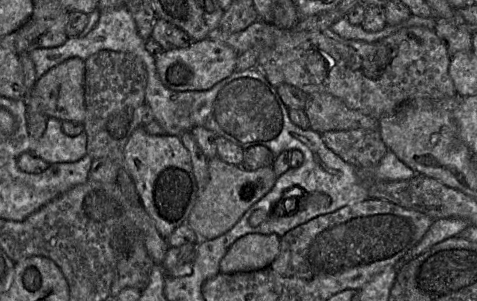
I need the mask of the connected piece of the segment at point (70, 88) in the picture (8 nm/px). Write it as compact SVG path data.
M79 57L67 59L37 79L27 97L27 112L39 112L60 121L83 123L86 116L84 97L85 61Z

